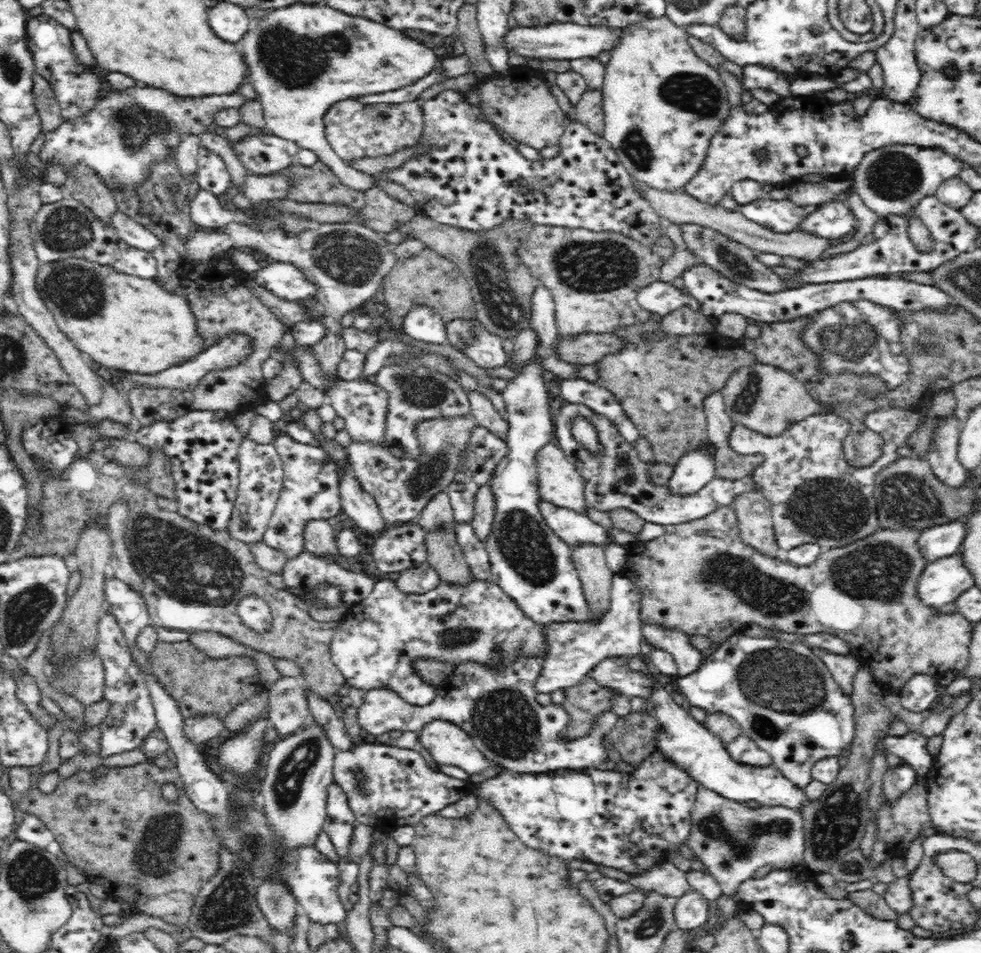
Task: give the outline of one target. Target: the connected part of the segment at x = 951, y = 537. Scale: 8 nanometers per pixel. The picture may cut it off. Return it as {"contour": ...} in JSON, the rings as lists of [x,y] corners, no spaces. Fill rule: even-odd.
{"contour":[[[960,520],[947,525],[924,529],[916,538],[916,549],[924,563],[939,561],[957,554],[961,539],[964,538],[964,525]]]}

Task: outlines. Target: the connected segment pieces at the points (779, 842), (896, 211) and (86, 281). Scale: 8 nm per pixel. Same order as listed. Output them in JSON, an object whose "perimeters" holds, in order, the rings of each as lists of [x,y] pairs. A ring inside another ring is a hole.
{"perimeters":[[[[699,784],[692,818],[691,837],[687,846],[693,849],[695,856],[709,868],[711,875],[720,883],[723,894],[732,897],[738,903],[740,898],[737,898],[736,894],[739,886],[746,880],[752,879],[752,874],[758,872],[762,866],[770,866],[776,871],[790,872],[802,866],[805,860],[805,828],[800,811],[780,806],[748,808],[743,803],[725,798],[714,790],[704,787],[704,784]]],[[[896,145],[869,152],[850,178],[855,180],[854,187],[862,201],[880,218],[904,216],[922,198],[935,194],[944,182],[955,178],[962,167],[962,163],[944,153]]],[[[71,257],[64,260],[52,260],[50,262],[40,261],[35,281],[38,294],[40,295],[40,298],[42,298],[42,301],[44,301],[44,305],[47,307],[49,313],[52,314],[60,332],[64,333],[79,351],[88,353],[101,368],[114,368],[118,371],[124,370],[132,374],[140,373],[142,375],[150,375],[166,370],[173,364],[178,364],[180,358],[186,358],[187,360],[204,348],[201,338],[196,336],[193,315],[190,313],[186,301],[182,299],[182,295],[176,296],[176,294],[166,293],[154,279],[142,278],[135,274],[124,274],[123,271],[118,271],[113,266],[104,266],[88,259]]]]}

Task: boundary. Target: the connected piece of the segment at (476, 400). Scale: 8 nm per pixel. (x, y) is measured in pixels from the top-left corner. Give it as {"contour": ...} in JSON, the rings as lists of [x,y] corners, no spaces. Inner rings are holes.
{"contour":[[[462,390],[469,404],[469,413],[476,420],[476,425],[485,426],[488,430],[494,430],[504,439],[507,438],[509,423],[500,417],[500,413],[492,405],[492,400],[478,392],[478,390]]]}

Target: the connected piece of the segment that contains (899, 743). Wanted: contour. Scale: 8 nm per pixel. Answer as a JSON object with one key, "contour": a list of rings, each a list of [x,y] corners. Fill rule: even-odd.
{"contour":[[[909,733],[902,738],[890,737],[882,742],[882,754],[894,754],[908,763],[918,775],[925,775],[933,766],[934,758],[926,750],[927,740],[921,738],[919,733]]]}

